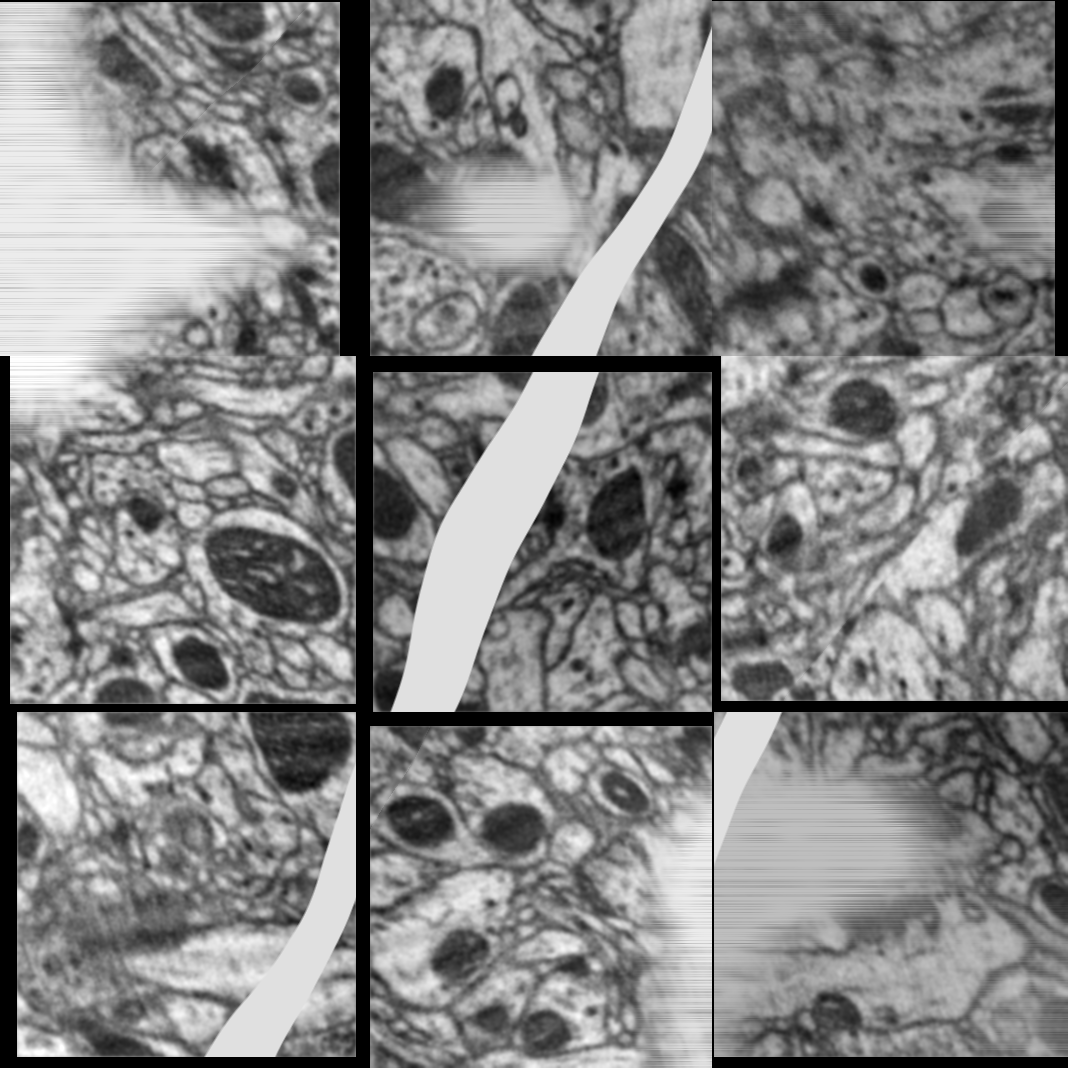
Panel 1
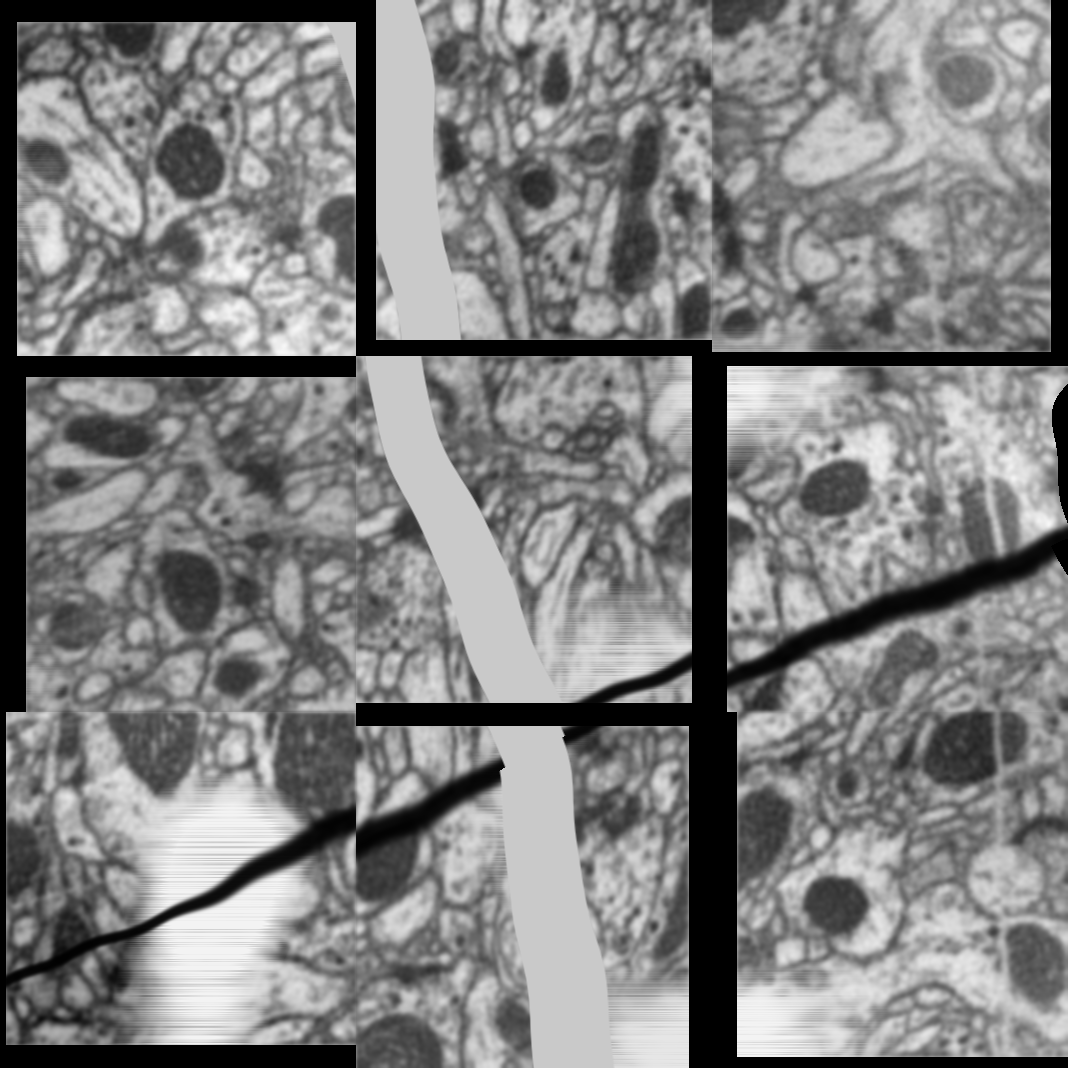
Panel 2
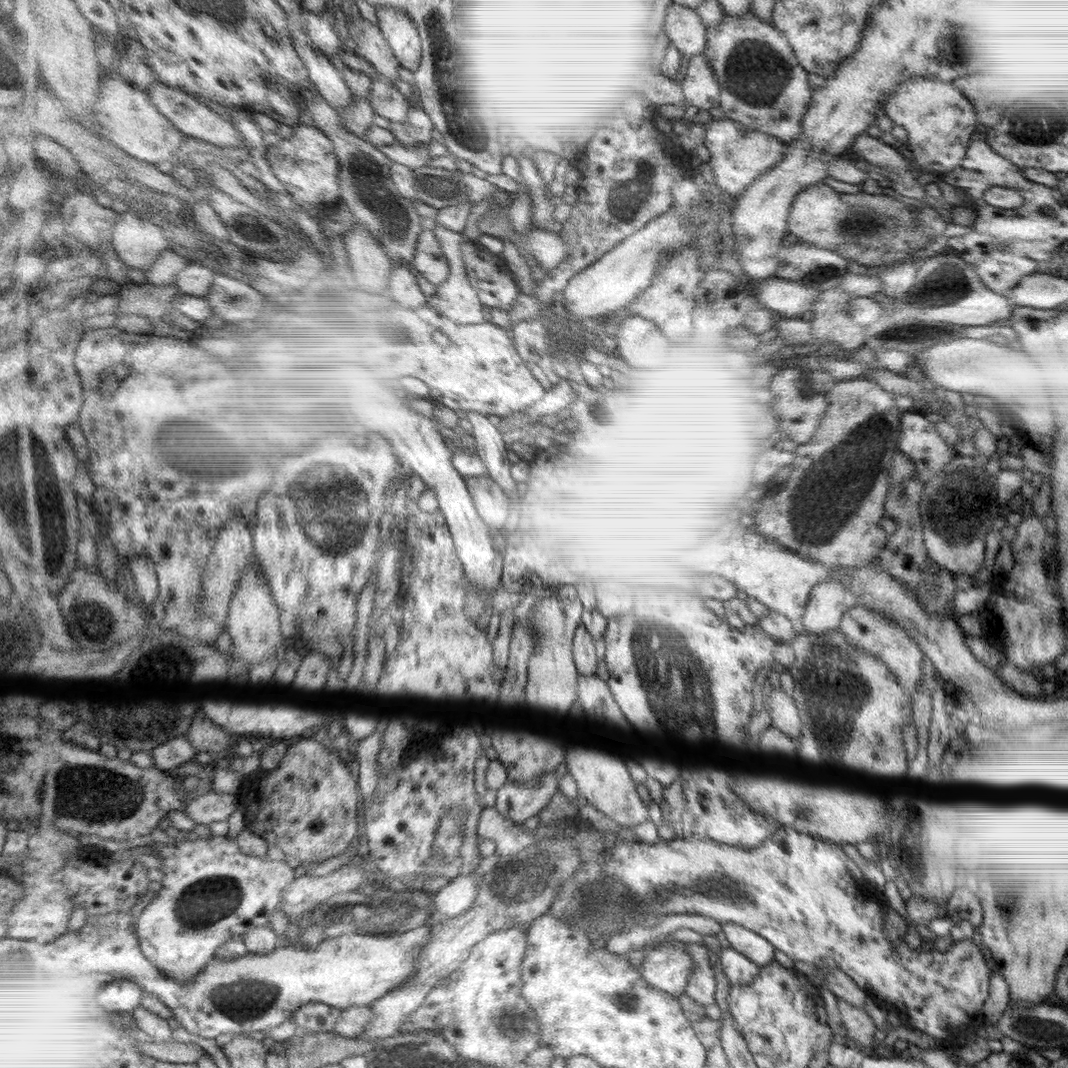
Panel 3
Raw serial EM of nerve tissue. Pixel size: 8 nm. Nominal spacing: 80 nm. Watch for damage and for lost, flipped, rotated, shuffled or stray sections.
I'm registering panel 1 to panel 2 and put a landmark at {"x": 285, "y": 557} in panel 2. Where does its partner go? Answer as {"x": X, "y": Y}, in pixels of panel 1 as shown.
{"x": 82, "y": 622}

